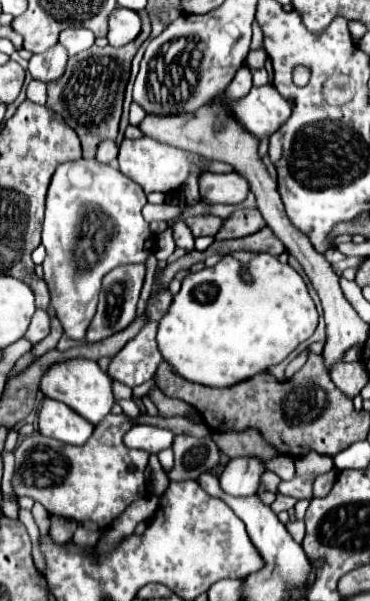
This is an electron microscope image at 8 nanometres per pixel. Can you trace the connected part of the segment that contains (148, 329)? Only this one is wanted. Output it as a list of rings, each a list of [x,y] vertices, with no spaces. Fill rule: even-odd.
[[[146,323],[140,333],[124,345],[120,353],[114,355],[108,375],[126,383],[128,387],[142,385],[150,381],[162,361],[162,355],[156,345],[156,327],[158,323]]]

